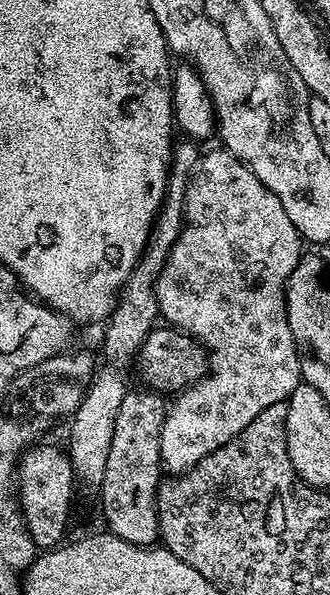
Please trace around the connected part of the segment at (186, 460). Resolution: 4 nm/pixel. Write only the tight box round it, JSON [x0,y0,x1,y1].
[154,147,304,475]

